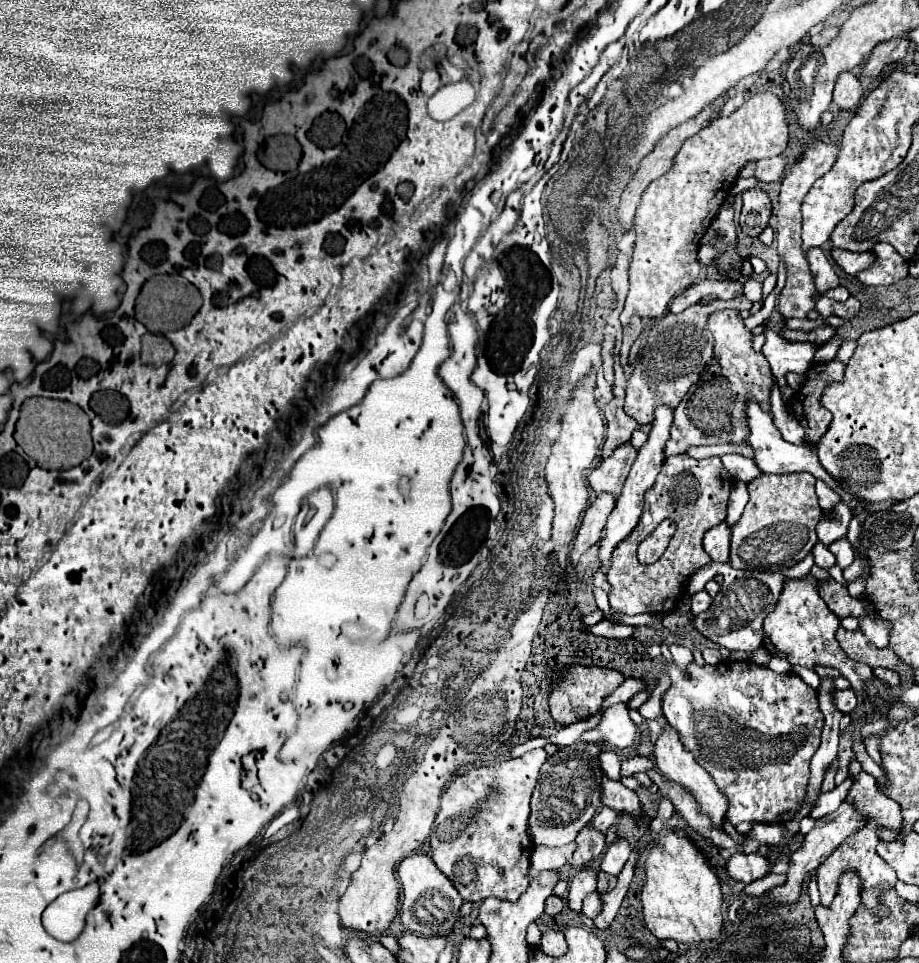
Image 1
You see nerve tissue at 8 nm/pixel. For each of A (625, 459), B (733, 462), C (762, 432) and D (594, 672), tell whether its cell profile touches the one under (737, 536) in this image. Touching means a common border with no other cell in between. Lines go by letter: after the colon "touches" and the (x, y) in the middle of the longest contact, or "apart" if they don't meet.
A: apart
B: touches (753, 477)
C: touches (791, 472)
D: apart

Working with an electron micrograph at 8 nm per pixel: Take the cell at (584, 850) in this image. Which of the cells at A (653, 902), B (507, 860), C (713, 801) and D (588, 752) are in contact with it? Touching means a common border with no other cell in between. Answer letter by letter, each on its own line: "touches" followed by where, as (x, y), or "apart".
A: apart
B: apart
C: apart
D: touches (579, 831)

